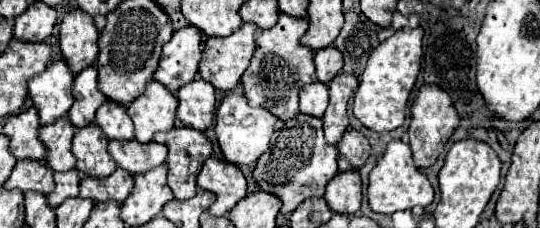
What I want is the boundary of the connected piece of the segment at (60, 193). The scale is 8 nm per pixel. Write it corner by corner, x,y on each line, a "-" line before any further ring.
75,168
69,172
55,172
55,190
47,196
47,202
51,208
57,208
67,198
79,196
79,182
83,174

